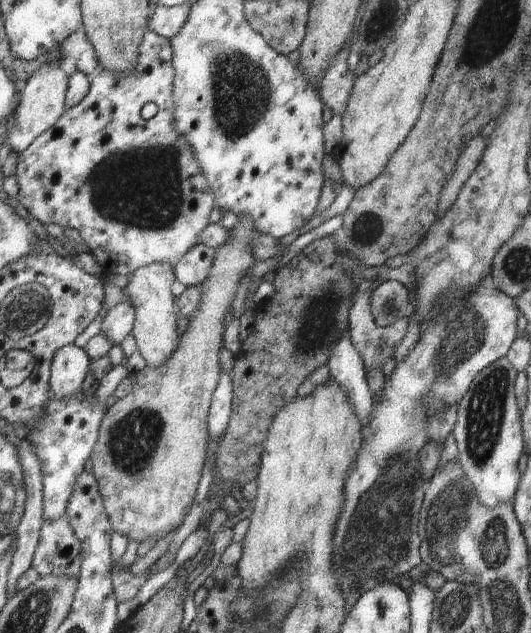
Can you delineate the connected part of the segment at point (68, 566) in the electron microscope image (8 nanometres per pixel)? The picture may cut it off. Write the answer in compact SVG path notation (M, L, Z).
M70 519L44 521L32 567L40 577L66 575L77 579L82 567L82 543Z

